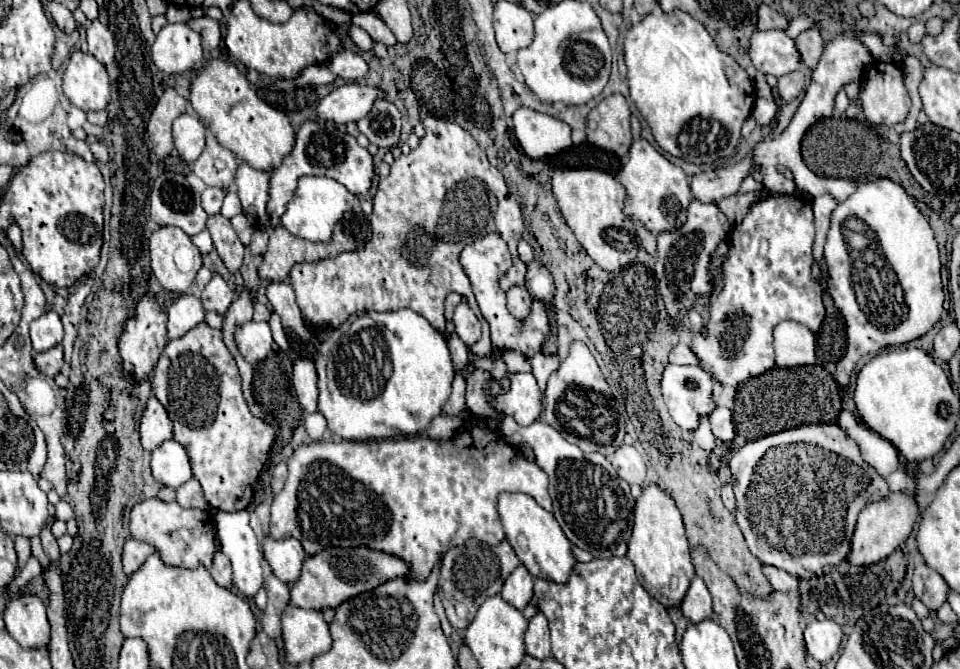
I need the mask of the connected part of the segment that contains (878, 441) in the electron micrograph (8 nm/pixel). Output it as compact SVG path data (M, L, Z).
M842 411L838 415L838 425L844 427L846 435L854 439L862 451L862 459L876 469L878 475L888 477L892 471L898 469L898 451L892 443L888 443L884 437L876 435L876 431L862 425L856 415Z

